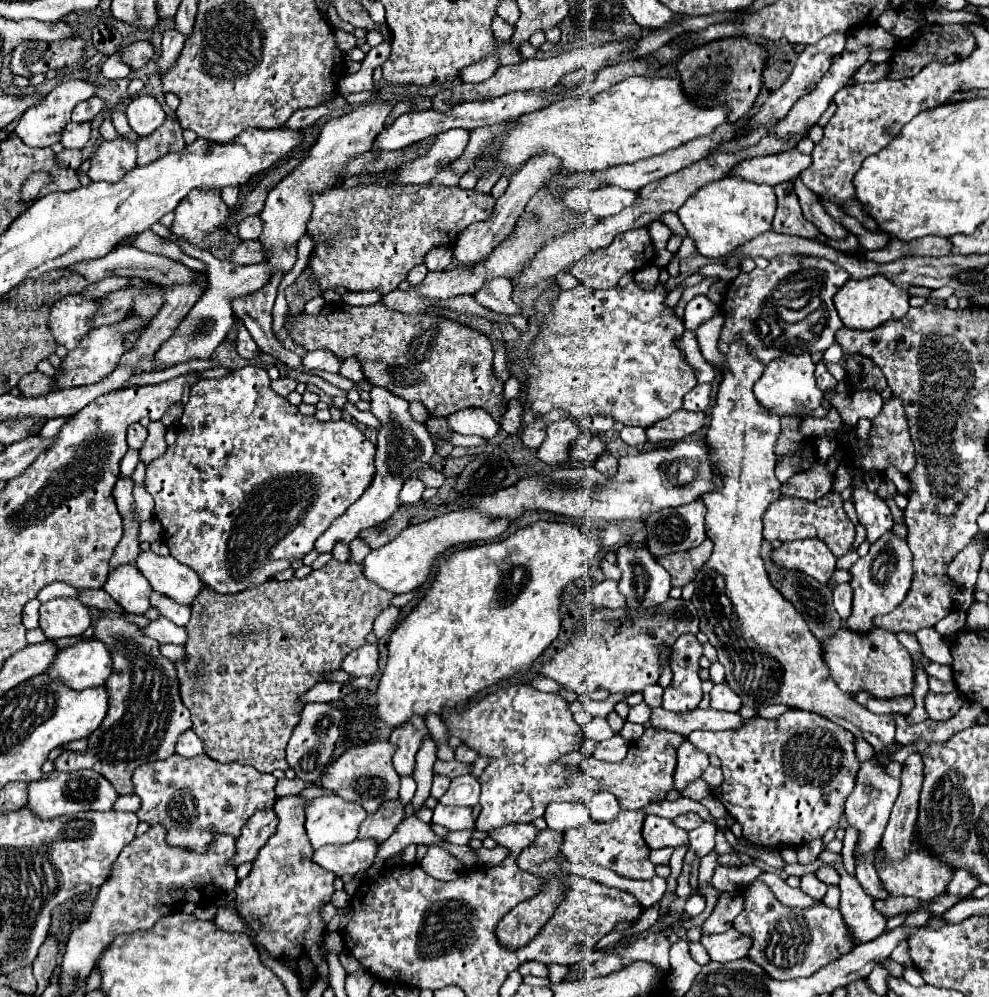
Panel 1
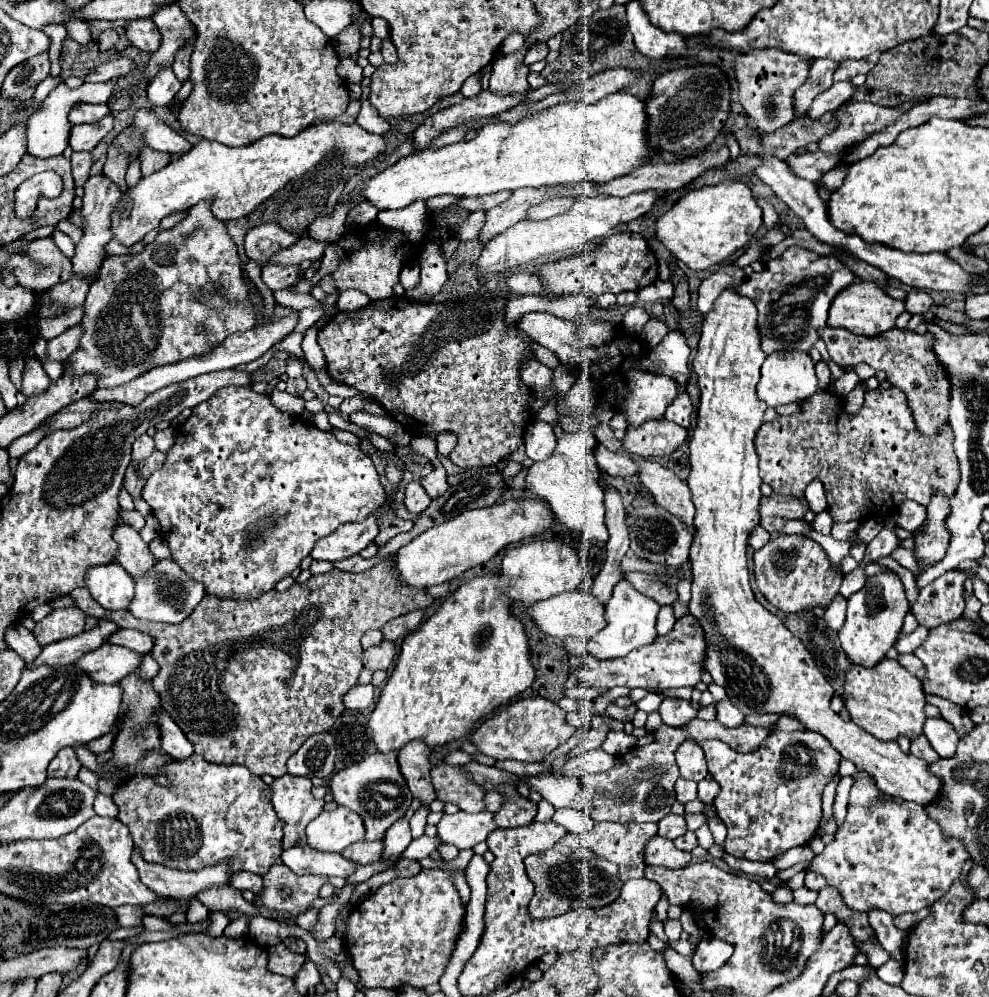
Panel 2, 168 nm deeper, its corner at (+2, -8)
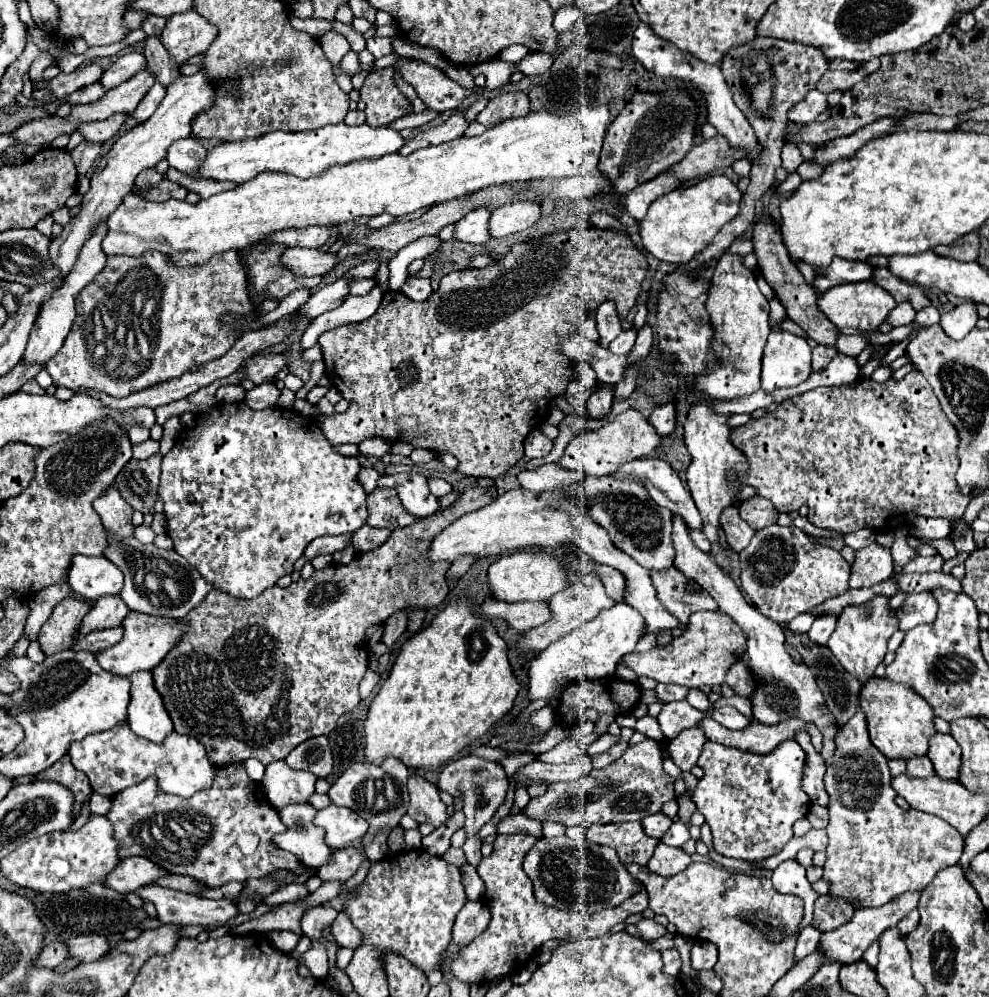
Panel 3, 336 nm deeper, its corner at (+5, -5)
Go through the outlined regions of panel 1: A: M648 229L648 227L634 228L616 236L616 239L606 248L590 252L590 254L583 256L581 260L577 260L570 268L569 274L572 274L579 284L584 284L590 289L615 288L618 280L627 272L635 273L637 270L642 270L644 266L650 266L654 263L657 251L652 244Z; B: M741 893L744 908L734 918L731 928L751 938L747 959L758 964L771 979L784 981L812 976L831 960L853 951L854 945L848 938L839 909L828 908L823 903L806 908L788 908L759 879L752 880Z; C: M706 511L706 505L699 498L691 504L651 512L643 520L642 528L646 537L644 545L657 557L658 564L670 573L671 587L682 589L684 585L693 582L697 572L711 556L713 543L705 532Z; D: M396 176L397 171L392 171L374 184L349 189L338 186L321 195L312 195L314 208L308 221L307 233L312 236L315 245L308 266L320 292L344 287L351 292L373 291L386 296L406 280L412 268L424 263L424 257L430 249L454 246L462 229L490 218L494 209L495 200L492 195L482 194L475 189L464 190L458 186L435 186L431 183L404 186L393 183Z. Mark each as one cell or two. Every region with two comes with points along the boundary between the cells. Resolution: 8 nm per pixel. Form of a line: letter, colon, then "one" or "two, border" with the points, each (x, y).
A: one
B: one
C: two, border (706, 536), (698, 545), (689, 550), (657, 557)
D: one

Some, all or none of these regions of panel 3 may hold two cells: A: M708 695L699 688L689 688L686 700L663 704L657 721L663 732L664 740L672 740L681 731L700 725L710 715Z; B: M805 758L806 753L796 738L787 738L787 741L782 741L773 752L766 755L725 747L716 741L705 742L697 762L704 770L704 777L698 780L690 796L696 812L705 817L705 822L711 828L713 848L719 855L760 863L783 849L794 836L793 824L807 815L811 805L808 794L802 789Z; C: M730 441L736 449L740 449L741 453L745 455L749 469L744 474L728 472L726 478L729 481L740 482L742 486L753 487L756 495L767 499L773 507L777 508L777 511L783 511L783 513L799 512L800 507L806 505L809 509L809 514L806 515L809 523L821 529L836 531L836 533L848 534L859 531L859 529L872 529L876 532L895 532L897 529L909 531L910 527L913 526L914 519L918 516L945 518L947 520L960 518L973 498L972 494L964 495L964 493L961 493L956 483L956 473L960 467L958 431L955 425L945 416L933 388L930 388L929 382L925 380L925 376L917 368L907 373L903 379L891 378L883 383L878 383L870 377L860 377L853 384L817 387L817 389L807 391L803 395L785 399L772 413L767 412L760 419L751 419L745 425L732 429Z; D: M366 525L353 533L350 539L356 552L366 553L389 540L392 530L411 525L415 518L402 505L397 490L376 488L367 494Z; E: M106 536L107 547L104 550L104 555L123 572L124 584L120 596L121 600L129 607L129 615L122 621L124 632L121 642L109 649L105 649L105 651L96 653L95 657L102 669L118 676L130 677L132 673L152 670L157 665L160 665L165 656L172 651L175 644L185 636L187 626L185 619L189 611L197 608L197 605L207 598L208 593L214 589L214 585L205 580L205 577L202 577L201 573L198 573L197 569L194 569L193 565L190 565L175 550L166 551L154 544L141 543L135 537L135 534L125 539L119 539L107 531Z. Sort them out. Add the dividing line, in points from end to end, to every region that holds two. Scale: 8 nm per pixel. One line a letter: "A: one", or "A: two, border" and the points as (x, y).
A: two, border (685, 700), (696, 708), (708, 712)
B: one
C: one
D: two, border (366, 524), (379, 527), (392, 529)
E: two, border (129, 610), (134, 609), (146, 614), (184, 619)

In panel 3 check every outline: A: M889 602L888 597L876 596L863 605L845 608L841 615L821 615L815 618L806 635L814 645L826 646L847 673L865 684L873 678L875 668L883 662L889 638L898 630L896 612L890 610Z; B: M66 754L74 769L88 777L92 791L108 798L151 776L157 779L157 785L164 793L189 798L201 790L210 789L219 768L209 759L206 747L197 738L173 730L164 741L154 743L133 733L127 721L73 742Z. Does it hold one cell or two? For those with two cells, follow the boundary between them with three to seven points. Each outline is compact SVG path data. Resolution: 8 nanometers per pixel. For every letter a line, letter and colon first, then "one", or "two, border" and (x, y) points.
A: two, border (838, 616), (832, 631), (826, 646)
B: one

